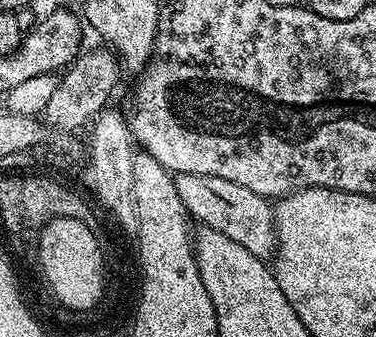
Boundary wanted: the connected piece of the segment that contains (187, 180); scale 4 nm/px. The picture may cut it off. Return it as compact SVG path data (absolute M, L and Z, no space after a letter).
M180 172L174 176L174 185L180 202L184 202L187 213L199 225L220 230L224 238L232 238L232 242L244 246L244 250L261 260L269 261L275 255L278 235L274 229L274 210L267 197L248 190L248 186L239 186L228 182L228 178L216 178L212 174Z

